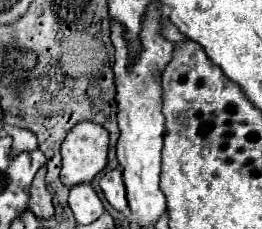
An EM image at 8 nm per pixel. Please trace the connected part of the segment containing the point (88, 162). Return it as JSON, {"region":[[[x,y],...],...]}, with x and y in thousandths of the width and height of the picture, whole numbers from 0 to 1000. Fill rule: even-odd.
{"region":[[[359,533],[290,541],[237,629],[237,803],[275,821],[351,795],[359,769],[405,734],[412,629],[412,576],[389,550]]]}

